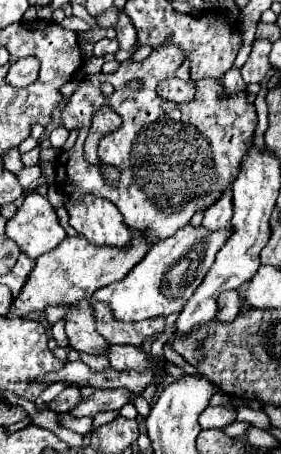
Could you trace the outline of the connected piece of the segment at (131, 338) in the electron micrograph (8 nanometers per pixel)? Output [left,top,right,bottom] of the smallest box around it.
[93,303,165,349]

